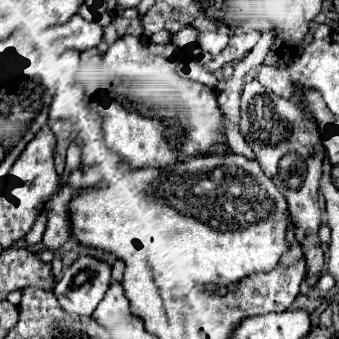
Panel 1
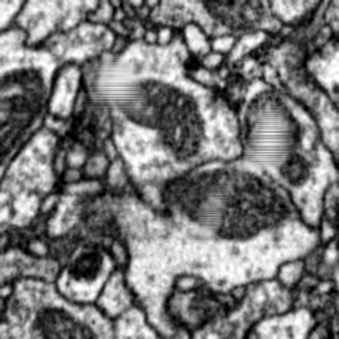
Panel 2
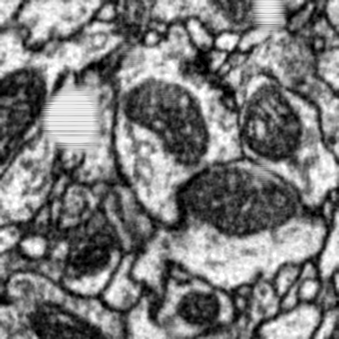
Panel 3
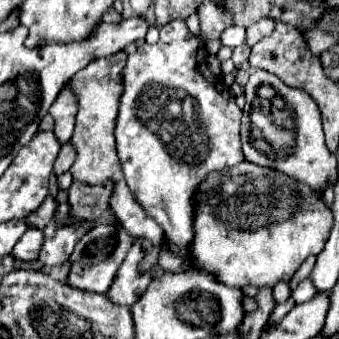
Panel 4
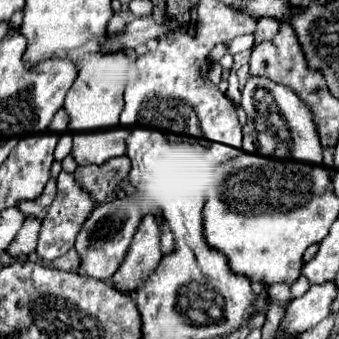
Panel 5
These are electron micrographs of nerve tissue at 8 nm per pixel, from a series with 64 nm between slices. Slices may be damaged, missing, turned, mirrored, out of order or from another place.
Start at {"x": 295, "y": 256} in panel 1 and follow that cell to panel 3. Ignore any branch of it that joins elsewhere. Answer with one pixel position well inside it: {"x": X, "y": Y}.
{"x": 288, "y": 275}

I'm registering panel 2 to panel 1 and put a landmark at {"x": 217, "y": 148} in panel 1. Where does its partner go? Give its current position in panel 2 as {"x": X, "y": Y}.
{"x": 220, "y": 152}

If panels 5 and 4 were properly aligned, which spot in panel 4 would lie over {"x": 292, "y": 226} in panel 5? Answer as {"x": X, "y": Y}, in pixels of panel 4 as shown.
{"x": 291, "y": 234}

